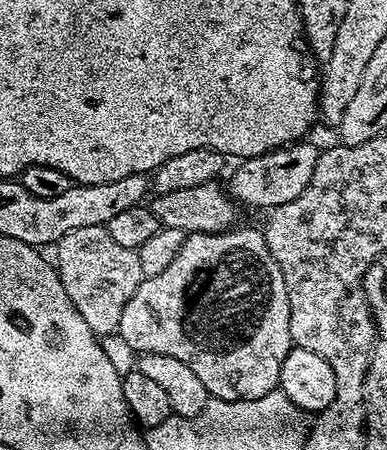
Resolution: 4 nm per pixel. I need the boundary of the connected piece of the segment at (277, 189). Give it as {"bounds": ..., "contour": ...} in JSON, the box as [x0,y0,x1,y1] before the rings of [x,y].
{"bounds":[227,142,319,210],"contour":[[[294,142],[284,148],[276,148],[262,156],[246,156],[233,172],[227,183],[227,191],[238,205],[246,204],[249,208],[265,208],[272,210],[283,206],[283,202],[295,202],[303,190],[307,190],[307,182],[311,182],[311,174],[315,174],[319,148],[306,142]]]}

